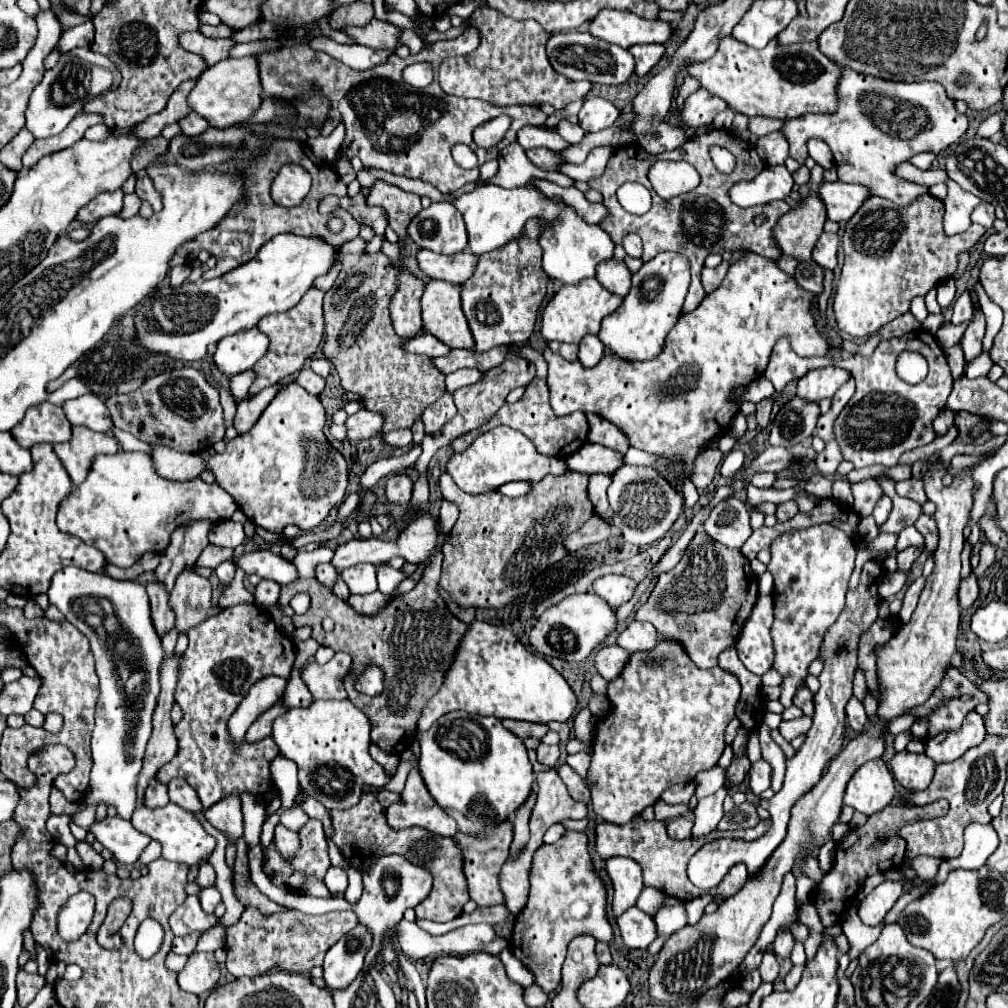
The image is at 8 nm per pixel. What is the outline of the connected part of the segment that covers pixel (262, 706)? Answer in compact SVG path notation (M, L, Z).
M273 675L255 683L255 687L251 687L241 707L229 719L229 735L233 737L233 741L241 741L245 737L249 725L263 711L267 711L277 699L283 697L285 687L287 687L287 679L273 677Z

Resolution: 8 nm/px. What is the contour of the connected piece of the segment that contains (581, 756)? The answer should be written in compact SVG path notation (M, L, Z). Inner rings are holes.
M585 749L585 751L579 751L579 753L567 757L567 763L569 763L569 765L583 777L583 781L587 781L589 761L591 761L591 749Z

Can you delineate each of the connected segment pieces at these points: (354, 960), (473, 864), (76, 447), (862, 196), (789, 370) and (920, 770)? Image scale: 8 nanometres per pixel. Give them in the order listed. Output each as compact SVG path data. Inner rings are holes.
M357 925L353 931L343 935L325 955L323 979L329 989L347 987L361 971L363 959L373 945L373 935L365 925Z
M501 823L499 827L487 829L485 833L485 841L479 841L473 835L465 835L461 833L459 837L455 837L455 841L461 845L461 851L465 855L463 861L463 871L467 875L467 883L469 883L469 891L471 891L471 899L479 905L479 907L495 907L501 905L505 901L503 891L499 887L499 871L503 867L503 863L507 861L509 855L509 845L511 845L511 823Z
M73 427L71 443L59 443L53 447L59 455L63 467L67 469L71 481L75 485L83 483L87 477L91 463L97 455L113 455L119 451L119 443L113 435L103 435L89 431L87 427Z
M823 183L819 187L819 195L827 207L827 219L829 221L849 221L857 209L863 205L865 199L871 197L869 189L865 185L857 183Z
M781 337L771 353L769 365L765 369L765 377L773 383L773 387L779 391L789 381L799 379L799 373L807 373L815 369L815 357L799 357L793 349L787 337Z
M901 751L891 759L893 777L907 791L927 789L933 779L933 769L935 769L935 763L925 753L915 755L909 751Z

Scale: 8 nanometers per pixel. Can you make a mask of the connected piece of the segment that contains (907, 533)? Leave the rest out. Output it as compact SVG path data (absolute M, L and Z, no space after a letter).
M905 527L901 533L899 533L899 537L897 537L897 549L899 551L903 551L903 549L907 549L907 547L923 547L923 537L921 537L921 533L915 529L915 527Z

